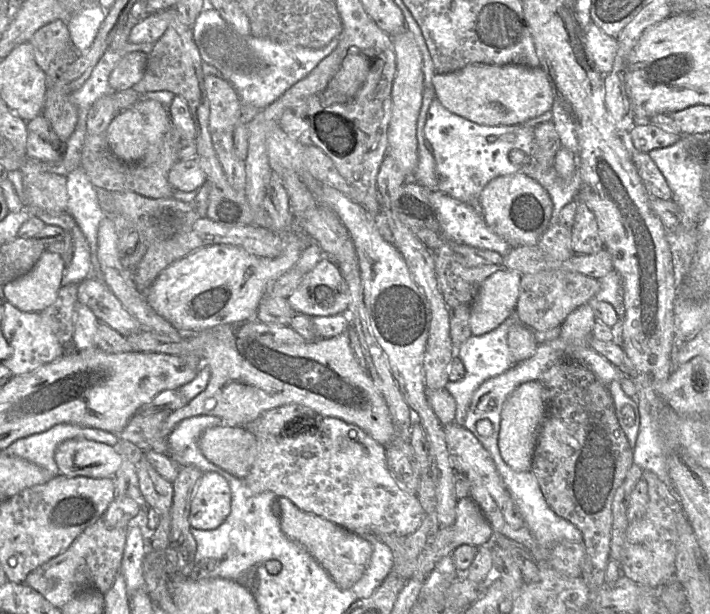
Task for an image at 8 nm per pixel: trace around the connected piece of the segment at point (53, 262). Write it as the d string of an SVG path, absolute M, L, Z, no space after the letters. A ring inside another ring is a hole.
M45 250L30 272L3 287L4 300L20 311L40 313L55 301L62 286L64 270L65 263L62 256Z

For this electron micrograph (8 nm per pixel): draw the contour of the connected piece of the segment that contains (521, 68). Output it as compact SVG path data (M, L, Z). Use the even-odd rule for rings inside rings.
M474 63L450 73L435 73L435 96L449 111L488 126L511 126L538 117L551 109L554 94L544 70L517 64Z

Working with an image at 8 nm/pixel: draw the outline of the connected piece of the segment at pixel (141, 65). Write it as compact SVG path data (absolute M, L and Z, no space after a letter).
M135 51L126 54L111 72L109 85L114 91L131 88L142 78L147 60L147 55L143 52Z

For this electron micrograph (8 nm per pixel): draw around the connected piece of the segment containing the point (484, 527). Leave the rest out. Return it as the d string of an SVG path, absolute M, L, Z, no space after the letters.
M470 496L458 500L454 523L441 529L439 527L434 540L420 556L415 575L429 575L439 560L450 555L460 545L480 547L489 541L493 543L492 529Z

